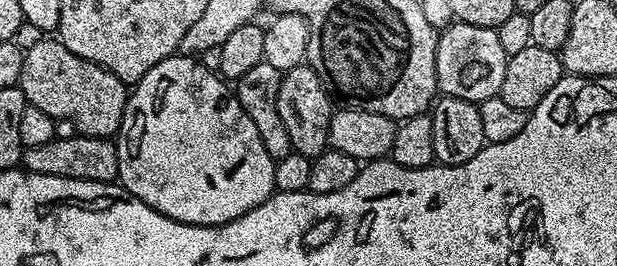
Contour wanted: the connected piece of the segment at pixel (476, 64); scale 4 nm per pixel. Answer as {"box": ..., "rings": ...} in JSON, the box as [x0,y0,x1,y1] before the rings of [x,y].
{"box":[435,21,508,103],"rings":[[[455,21],[448,29],[442,30],[438,38],[435,62],[440,94],[476,103],[498,97],[501,83],[505,83],[508,58],[506,51],[501,48],[498,29]]]}

